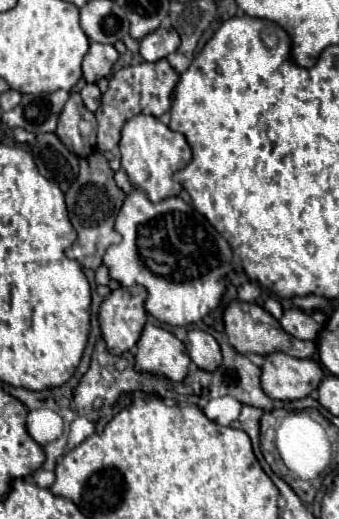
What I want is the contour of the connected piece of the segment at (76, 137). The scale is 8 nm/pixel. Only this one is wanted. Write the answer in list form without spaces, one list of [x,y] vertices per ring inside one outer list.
[[[70,93],[66,107],[56,127],[58,139],[66,143],[68,151],[74,151],[80,159],[90,155],[96,147],[96,117],[90,113],[78,93]]]

